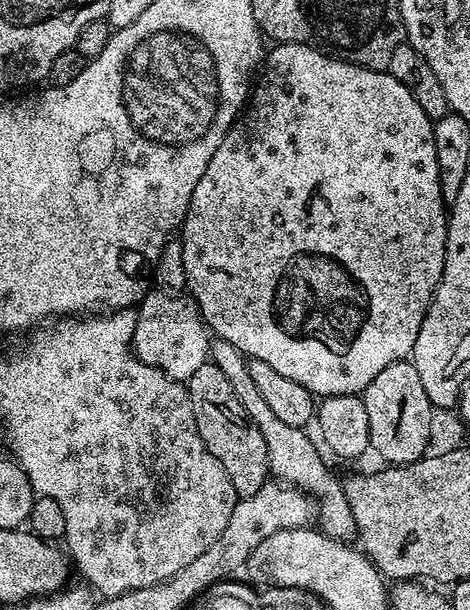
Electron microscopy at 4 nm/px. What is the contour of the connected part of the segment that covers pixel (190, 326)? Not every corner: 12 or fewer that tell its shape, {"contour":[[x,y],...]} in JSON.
{"contour":[[145,292],[132,351],[187,383],[210,333],[187,296]]}

